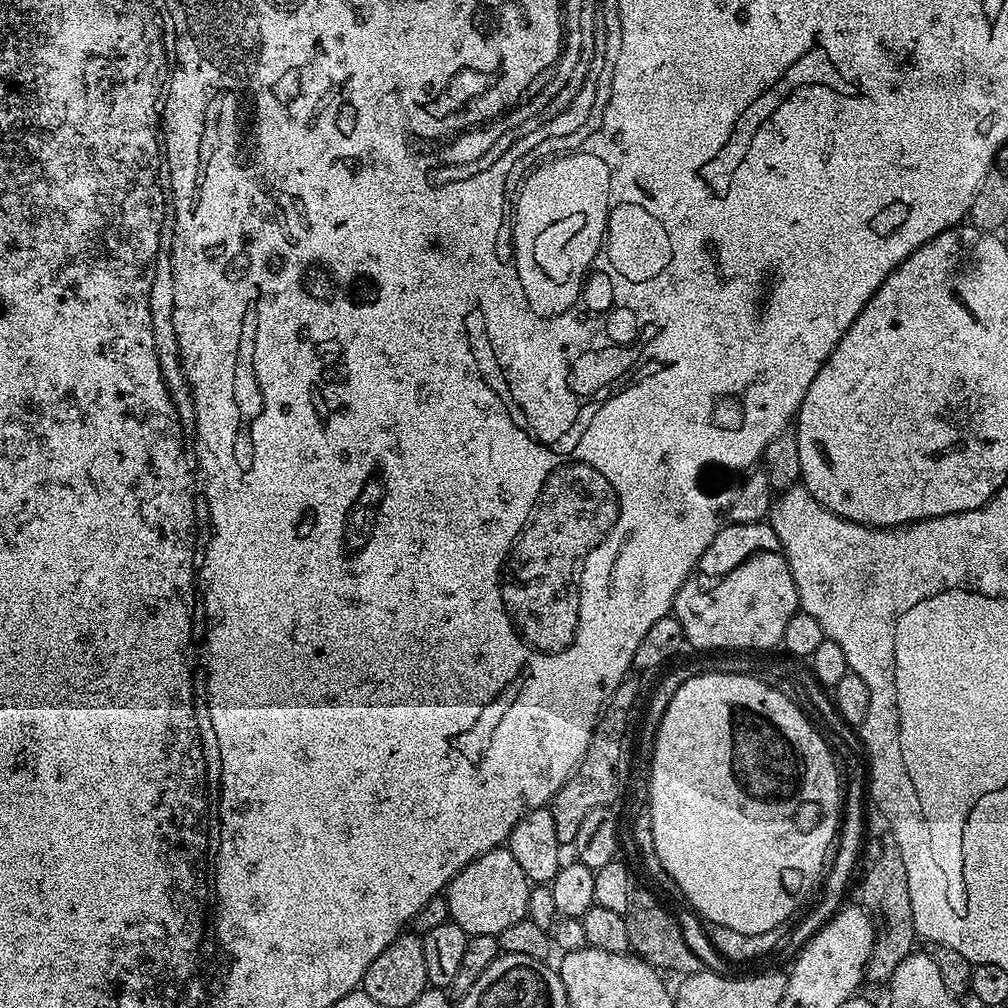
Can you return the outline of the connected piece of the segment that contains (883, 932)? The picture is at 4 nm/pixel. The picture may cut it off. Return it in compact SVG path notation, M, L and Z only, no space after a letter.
M890 834L885 835L883 839L882 854L865 867L864 877L860 880L860 897L858 900L868 917L871 918L872 928L876 931L872 956L868 960L867 979L869 981L887 982L894 974L898 962L902 962L907 956L912 955L914 951L912 943L917 943L918 937L914 926L914 914L910 910L910 885L906 883L906 865L902 858L902 850L898 850L898 842Z

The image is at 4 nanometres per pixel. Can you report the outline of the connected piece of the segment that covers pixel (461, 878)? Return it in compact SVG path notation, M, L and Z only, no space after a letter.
M506 846L492 848L486 854L471 860L456 877L451 880L446 889L448 901L448 914L451 923L456 924L469 936L494 936L506 930L506 926L514 926L514 922L525 919L528 915L527 900L530 898L532 888L527 874L518 866L514 854Z

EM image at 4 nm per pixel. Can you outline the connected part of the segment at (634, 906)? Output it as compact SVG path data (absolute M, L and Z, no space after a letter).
M635 887L630 906L625 912L631 951L660 972L668 971L678 974L677 976L685 976L701 971L702 964L697 954L688 946L679 922L660 904L661 899L649 890Z

